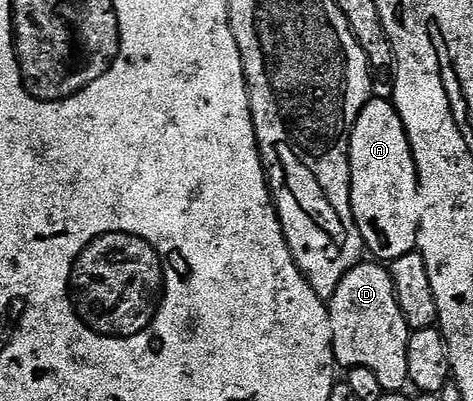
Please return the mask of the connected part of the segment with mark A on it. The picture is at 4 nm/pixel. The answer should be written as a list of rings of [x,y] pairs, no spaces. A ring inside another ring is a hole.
[[[368,99],[349,128],[347,161],[351,164],[351,218],[363,240],[363,247],[376,261],[390,262],[416,251],[419,242],[419,214],[421,197],[419,176],[415,173],[415,159],[399,111],[390,99]]]

